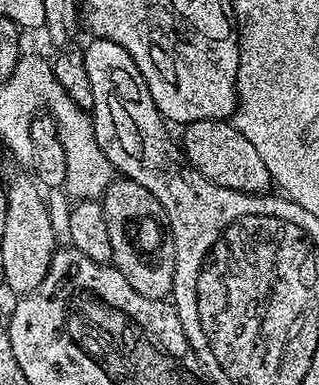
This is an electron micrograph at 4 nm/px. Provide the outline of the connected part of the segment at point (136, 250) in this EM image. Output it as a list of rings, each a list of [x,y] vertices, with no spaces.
[[[119,176],[111,181],[101,198],[104,223],[108,223],[108,243],[112,243],[114,268],[132,283],[133,289],[144,299],[167,300],[174,291],[174,240],[170,234],[168,215],[164,207],[148,191],[132,179]]]

